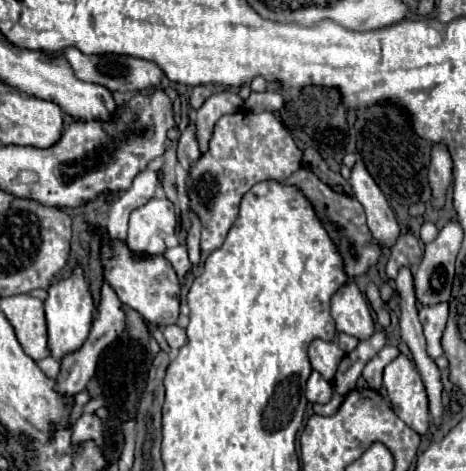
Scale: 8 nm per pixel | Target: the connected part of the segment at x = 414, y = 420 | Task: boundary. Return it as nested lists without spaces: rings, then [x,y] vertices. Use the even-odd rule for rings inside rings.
[[[400,354],[384,370],[384,386],[392,402],[392,410],[418,434],[426,434],[430,426],[428,398],[424,382],[416,366]]]

